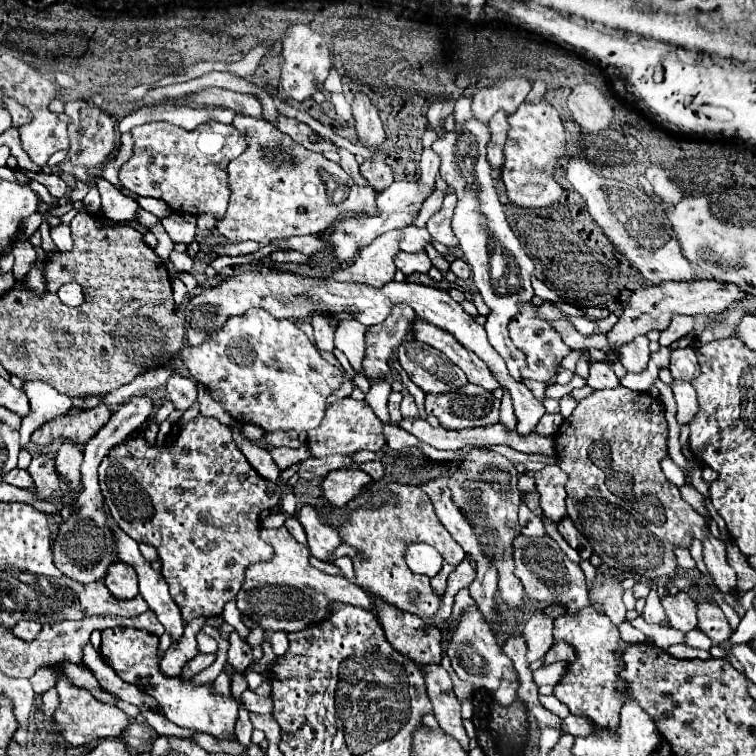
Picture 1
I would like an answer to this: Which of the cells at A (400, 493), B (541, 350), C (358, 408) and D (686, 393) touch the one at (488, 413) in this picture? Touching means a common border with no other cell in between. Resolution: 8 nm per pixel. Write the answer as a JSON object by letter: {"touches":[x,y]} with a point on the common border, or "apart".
{"A":"apart","B":"apart","C":"apart","D":"apart"}

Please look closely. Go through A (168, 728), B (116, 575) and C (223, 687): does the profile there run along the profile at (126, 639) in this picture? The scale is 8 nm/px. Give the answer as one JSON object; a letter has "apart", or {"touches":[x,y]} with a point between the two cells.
{"A":{"touches":[177,724]},"B":"apart","C":{"touches":[218,693]}}

